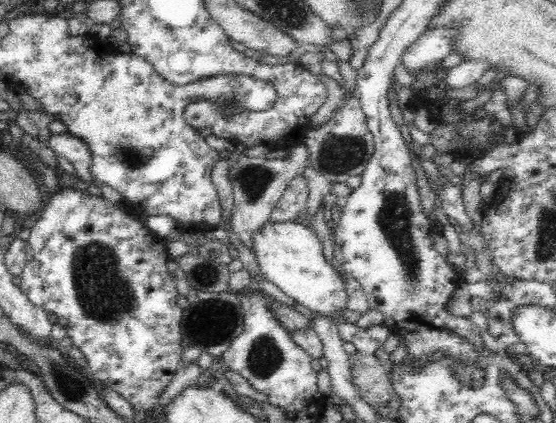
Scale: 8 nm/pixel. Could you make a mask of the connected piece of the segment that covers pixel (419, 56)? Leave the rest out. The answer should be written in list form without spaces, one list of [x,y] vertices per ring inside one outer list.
[[[441,26],[441,28],[426,30],[404,50],[400,62],[410,74],[415,74],[424,66],[441,61],[451,53],[453,36],[459,31],[458,26],[451,26],[451,28]]]

